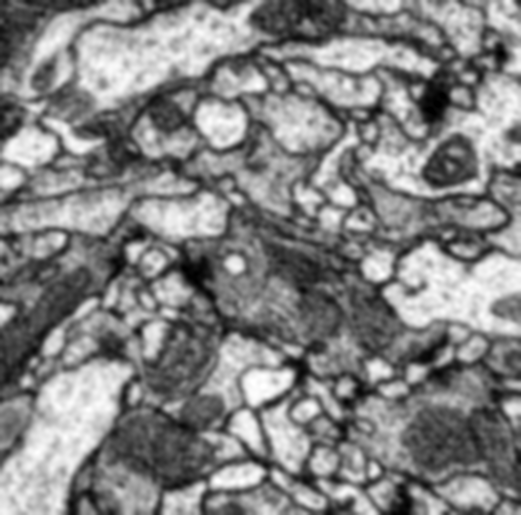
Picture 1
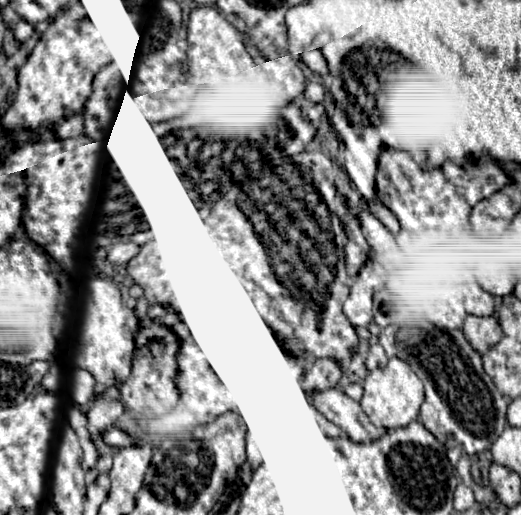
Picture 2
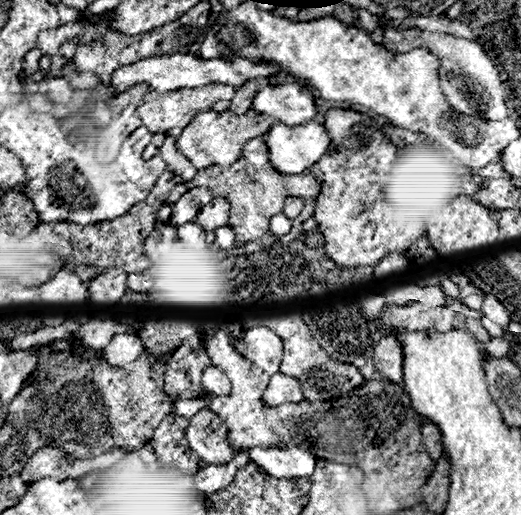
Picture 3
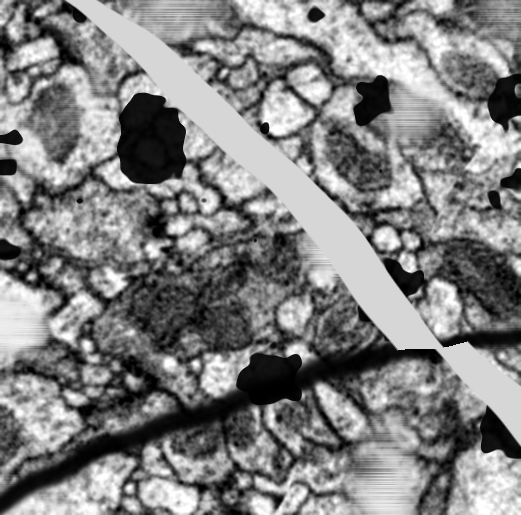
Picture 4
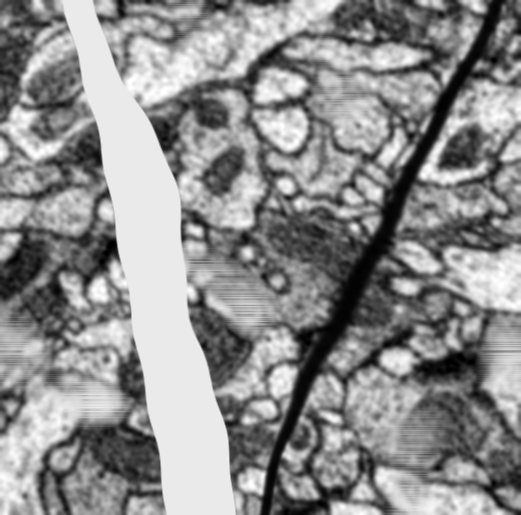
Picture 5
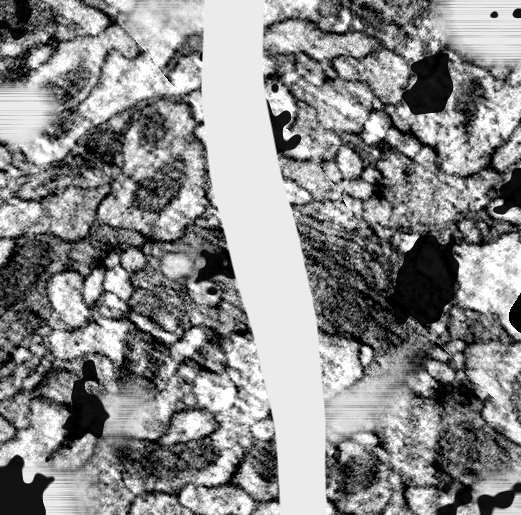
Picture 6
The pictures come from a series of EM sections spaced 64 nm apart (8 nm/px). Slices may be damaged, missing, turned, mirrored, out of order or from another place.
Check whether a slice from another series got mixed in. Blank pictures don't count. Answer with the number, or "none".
2

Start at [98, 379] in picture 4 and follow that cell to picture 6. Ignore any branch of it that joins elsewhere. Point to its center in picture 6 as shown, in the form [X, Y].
[439, 332]

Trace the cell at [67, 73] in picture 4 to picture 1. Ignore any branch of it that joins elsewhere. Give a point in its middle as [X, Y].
[509, 127]

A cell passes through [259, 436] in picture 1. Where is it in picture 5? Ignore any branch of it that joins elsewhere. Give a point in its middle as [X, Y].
[257, 411]

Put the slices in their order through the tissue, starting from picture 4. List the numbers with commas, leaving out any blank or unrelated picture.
4, 6, 5, 3, 1

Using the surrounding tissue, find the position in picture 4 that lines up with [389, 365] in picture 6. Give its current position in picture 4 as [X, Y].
[175, 376]

